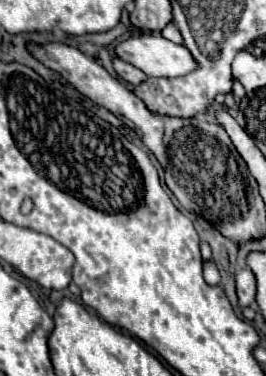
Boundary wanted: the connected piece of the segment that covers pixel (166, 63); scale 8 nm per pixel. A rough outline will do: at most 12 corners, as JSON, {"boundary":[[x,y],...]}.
{"boundary":[[131,36],[115,54],[147,76],[195,70],[185,46],[163,36]]}

